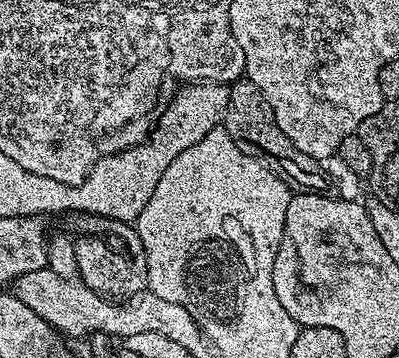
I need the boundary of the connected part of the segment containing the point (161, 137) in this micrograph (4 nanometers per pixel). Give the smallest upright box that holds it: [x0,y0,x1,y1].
[72,82,228,222]

